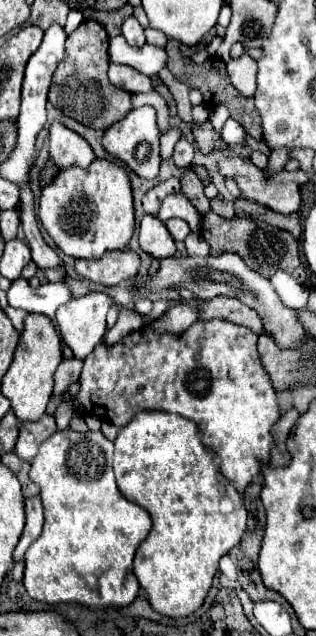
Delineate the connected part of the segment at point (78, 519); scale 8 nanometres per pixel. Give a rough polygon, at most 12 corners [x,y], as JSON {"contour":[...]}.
{"contour":[[56,431],[30,479],[44,531],[24,587],[126,607],[152,519],[124,499],[102,431]]}

